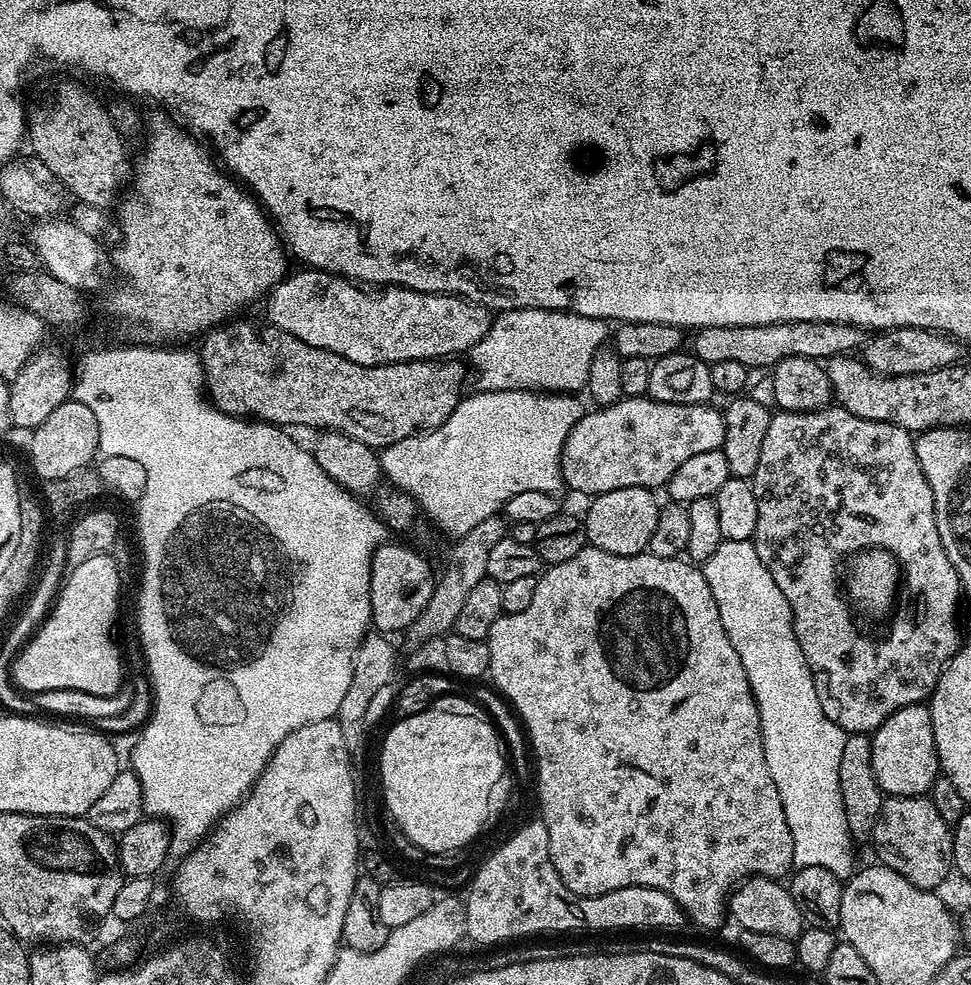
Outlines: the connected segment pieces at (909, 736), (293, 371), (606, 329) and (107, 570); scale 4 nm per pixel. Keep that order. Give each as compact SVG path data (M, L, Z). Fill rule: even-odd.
M927 703L911 704L886 718L882 726L871 733L872 761L874 762L874 778L881 792L888 796L922 796L932 791L932 784L941 775L940 759L936 753L934 742L934 726L932 710Z
M225 322L205 332L198 347L207 395L214 407L228 416L341 432L383 450L402 438L442 427L465 391L460 358L362 366L330 350L306 346L281 328L236 323Z
M519 308L497 313L486 334L470 350L476 368L479 391L518 389L520 391L572 394L587 385L593 358L601 351L611 333L609 321L586 318L577 312L548 311L545 308Z
M111 555L90 558L71 569L50 611L11 664L11 680L23 693L46 690L86 690L109 696L121 691L120 648L106 642L106 621L112 620L114 584L118 580Z

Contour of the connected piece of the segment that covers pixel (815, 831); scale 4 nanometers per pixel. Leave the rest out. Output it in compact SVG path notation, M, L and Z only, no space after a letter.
M723 540L718 550L714 550L714 554L703 561L702 571L706 582L710 582L710 594L714 594L714 602L718 606L718 618L722 618L722 626L730 642L734 650L738 650L738 658L742 658L750 690L760 711L766 766L770 770L770 778L774 778L774 786L778 786L778 798L782 798L786 826L790 826L790 838L794 838L793 865L796 868L822 866L822 870L830 870L830 874L847 878L853 875L857 864L856 856L852 853L854 837L848 829L838 782L838 762L842 762L846 734L838 724L830 722L822 710L821 689L813 672L808 669L794 634L790 602L786 602L786 594L778 590L778 582L770 578L770 570L766 570L762 558L758 558L758 550L752 540Z

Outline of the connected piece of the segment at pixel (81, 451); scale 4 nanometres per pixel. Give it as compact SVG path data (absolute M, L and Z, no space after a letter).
M69 398L62 402L42 422L42 426L31 429L32 458L31 471L41 481L62 479L80 468L87 468L97 459L100 443L98 442L98 422L94 414L82 402Z

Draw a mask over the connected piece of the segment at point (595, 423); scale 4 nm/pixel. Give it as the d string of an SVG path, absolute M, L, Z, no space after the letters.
M643 396L621 398L617 404L605 404L597 407L597 412L585 411L579 422L570 430L564 443L564 452L560 456L560 475L563 483L576 492L585 492L588 498L601 496L603 492L618 490L626 486L660 490L668 480L694 454L703 454L706 450L723 449L726 426L724 414L719 407L706 404L667 404Z

